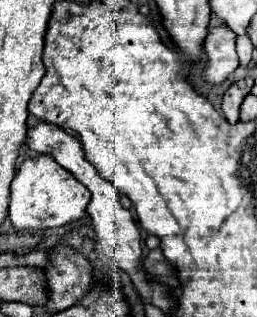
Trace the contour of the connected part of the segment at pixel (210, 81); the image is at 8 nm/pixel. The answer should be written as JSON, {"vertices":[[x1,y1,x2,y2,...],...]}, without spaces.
{"vertices":[[217,27,213,29,203,43,207,63,203,69,203,81,211,87,221,85,237,67,237,53,235,53,235,33,231,29]]}

